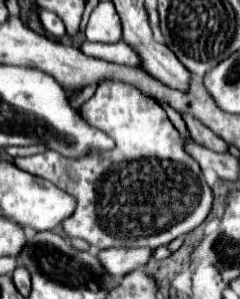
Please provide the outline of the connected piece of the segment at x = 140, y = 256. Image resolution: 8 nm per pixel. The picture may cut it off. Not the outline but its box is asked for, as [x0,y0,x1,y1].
[97,248,151,278]

